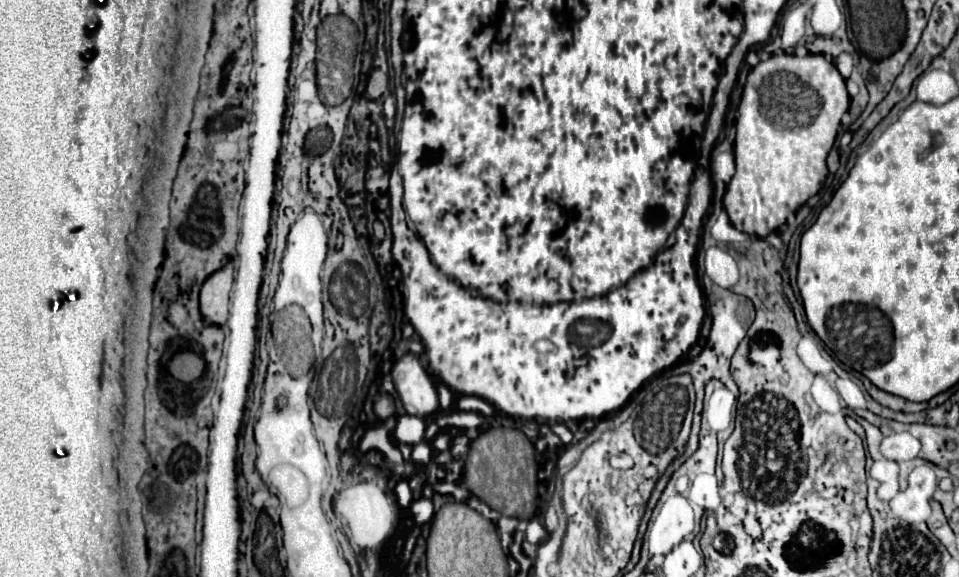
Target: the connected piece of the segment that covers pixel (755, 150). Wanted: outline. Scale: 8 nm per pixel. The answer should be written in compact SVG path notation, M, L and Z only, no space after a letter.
M776 55L752 69L738 105L734 141L736 173L724 195L724 209L738 231L764 239L780 229L790 213L798 211L820 191L828 177L826 157L836 141L840 119L848 111L848 105L850 97L846 93L846 83L834 63L828 63L824 55Z

